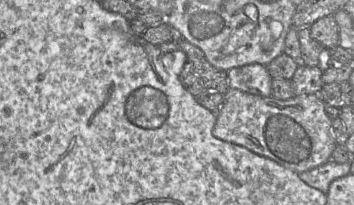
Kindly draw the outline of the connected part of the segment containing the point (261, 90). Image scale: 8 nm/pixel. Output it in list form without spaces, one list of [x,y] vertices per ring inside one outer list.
[[[254,63],[227,71],[229,87],[246,93],[269,97],[272,95],[272,77],[265,66]]]

